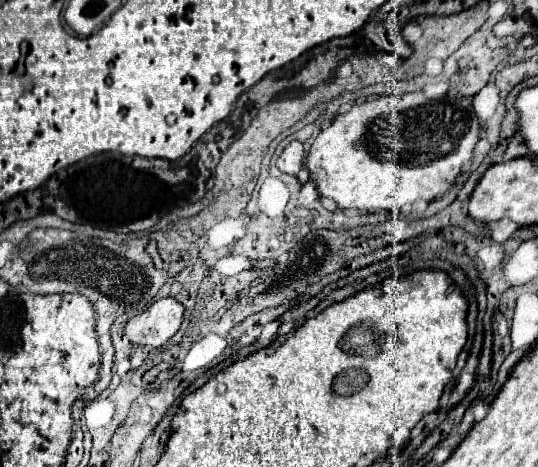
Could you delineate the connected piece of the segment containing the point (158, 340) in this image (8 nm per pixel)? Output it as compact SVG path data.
M172 297L158 299L144 313L132 317L124 333L136 345L162 347L182 325L184 321L184 305Z

